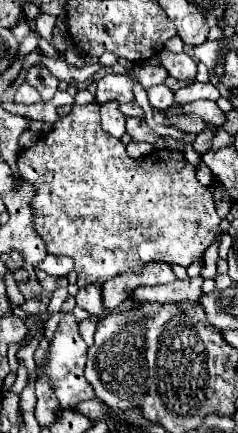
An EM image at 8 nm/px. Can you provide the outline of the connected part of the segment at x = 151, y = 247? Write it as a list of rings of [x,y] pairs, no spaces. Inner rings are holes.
[[[94,103],[90,105],[74,105],[72,111],[66,117],[60,117],[54,123],[54,131],[46,133],[38,139],[38,143],[30,149],[22,149],[20,157],[16,161],[18,173],[22,177],[28,177],[28,181],[32,181],[36,185],[36,201],[34,201],[34,223],[36,223],[36,231],[40,233],[40,237],[44,237],[46,245],[48,245],[48,253],[50,255],[68,255],[76,261],[76,265],[80,265],[80,287],[86,285],[104,285],[106,281],[114,279],[116,275],[130,271],[130,269],[138,269],[150,261],[166,261],[166,263],[178,263],[188,267],[194,259],[202,257],[204,251],[208,249],[208,245],[212,245],[214,237],[218,235],[218,231],[214,231],[212,227],[220,225],[220,217],[214,209],[214,199],[208,187],[200,185],[196,181],[196,167],[190,165],[186,161],[186,157],[180,151],[168,151],[168,149],[156,149],[150,155],[144,155],[140,159],[132,159],[128,157],[124,145],[120,139],[108,137],[108,133],[104,133],[100,129],[100,117],[96,115],[100,107],[96,107]]]

